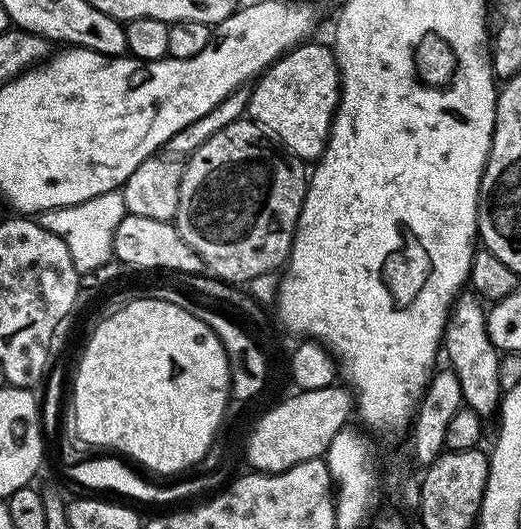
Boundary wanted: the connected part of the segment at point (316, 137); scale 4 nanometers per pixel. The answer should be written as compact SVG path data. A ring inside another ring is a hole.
M307 40L287 50L264 71L253 83L248 111L251 122L269 128L285 149L306 164L321 158L326 150L342 92L342 76L338 73L338 59L333 49L314 41Z

